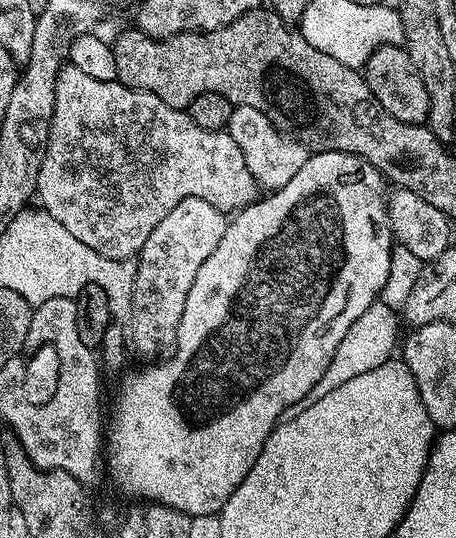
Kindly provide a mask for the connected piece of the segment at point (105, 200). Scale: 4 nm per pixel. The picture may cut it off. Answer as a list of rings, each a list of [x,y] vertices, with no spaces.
[[[69,62],[64,64],[57,78],[55,113],[51,119],[47,154],[41,162],[41,174],[37,174],[35,190],[38,203],[43,211],[48,212],[53,218],[57,218],[57,222],[61,222],[61,226],[65,226],[65,230],[69,230],[69,234],[73,234],[73,238],[77,238],[77,242],[85,242],[85,246],[89,246],[89,250],[97,250],[97,254],[110,260],[130,260],[138,257],[149,234],[153,234],[157,222],[161,222],[161,218],[165,218],[165,214],[169,214],[169,210],[173,210],[173,206],[177,206],[177,202],[185,202],[185,198],[201,198],[220,208],[224,214],[231,214],[240,208],[247,207],[257,196],[257,185],[253,174],[249,174],[249,166],[245,166],[245,158],[228,132],[225,130],[222,132],[201,130],[201,126],[197,126],[197,122],[193,122],[193,118],[189,118],[186,111],[161,102],[161,98],[136,88],[127,88],[118,80],[97,82],[97,78],[89,78],[89,74],[77,70],[77,66],[73,66]]]

